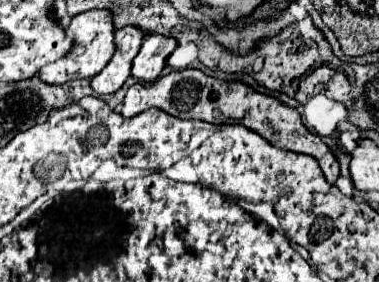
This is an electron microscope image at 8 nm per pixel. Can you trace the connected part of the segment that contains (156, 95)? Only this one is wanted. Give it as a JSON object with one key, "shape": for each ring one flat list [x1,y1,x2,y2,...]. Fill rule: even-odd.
{"shape":[[185,68,185,70,173,70,167,76,157,78,155,82,137,82,127,90,127,96,123,100,121,114,131,118,135,114,141,114,149,108,159,108,171,116,185,118,185,120,205,120,211,124,225,124,225,122,237,122,241,126,251,128,253,132,261,134,269,144,279,146,283,150,293,150,293,152,303,152,313,156,327,182,335,184,339,178,339,162,333,154,333,150,321,140,321,136,311,134,303,122,301,116,295,108,283,104,271,94,261,94,255,92,251,86,247,86,241,80,219,80,211,78,205,72,197,68]]}

